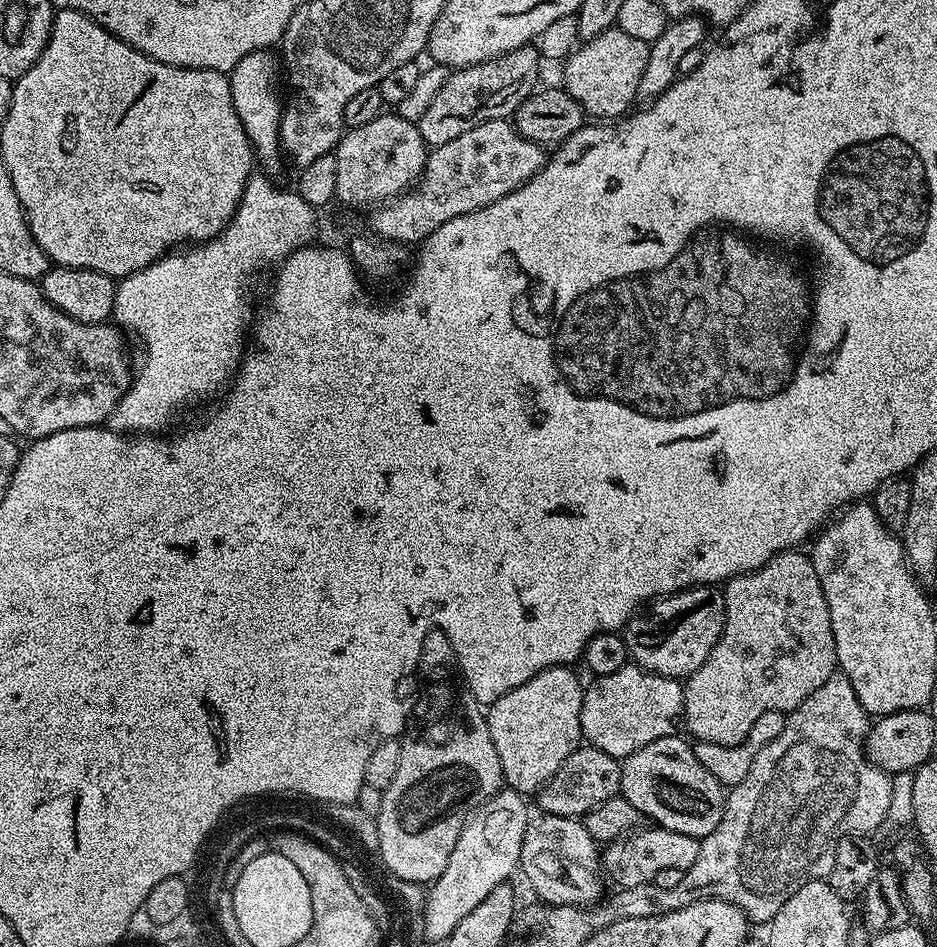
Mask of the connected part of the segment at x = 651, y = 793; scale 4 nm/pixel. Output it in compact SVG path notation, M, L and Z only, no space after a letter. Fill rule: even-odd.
M683 735L663 736L634 754L623 757L620 795L653 825L678 834L703 838L722 820L726 789L698 762L692 744Z

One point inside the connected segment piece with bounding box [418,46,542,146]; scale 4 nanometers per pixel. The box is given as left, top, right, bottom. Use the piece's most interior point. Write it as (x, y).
(492, 90)

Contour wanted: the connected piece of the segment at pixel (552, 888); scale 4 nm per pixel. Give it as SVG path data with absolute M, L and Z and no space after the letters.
M538 814L528 821L522 840L520 867L522 876L545 905L578 905L591 907L601 901L602 880L599 845L586 833L584 824L576 818Z

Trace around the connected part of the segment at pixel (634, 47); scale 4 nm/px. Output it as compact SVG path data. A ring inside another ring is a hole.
M610 27L598 34L598 38L583 41L576 51L563 61L562 87L570 94L570 98L574 98L574 102L583 106L589 117L623 117L636 100L638 82L642 82L642 70L646 70L649 47L638 38L630 38L630 34L626 34L621 28Z

